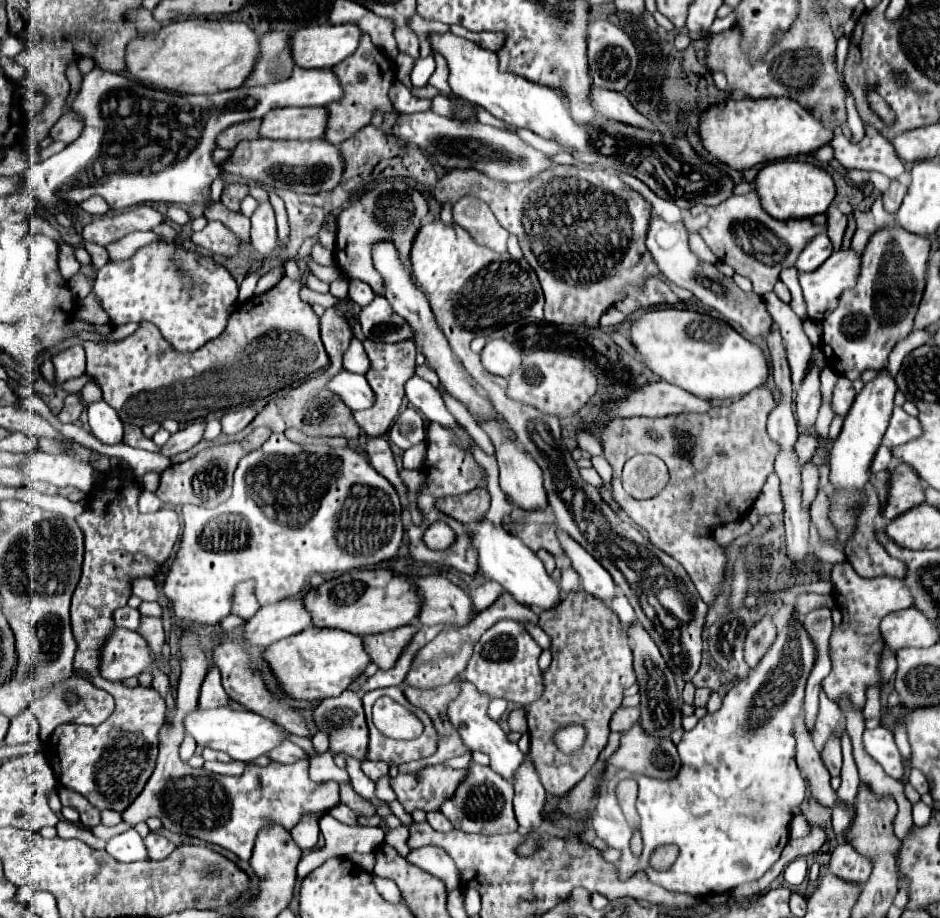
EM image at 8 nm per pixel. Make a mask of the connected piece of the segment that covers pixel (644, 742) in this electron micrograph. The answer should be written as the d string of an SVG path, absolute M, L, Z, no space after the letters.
M636 722L630 730L622 732L620 748L614 752L614 756L608 760L608 764L614 768L626 768L634 774L644 774L644 776L658 778L658 780L672 780L678 776L678 772L682 768L682 760L678 756L676 744L670 738L658 738L658 736L648 734L640 722Z

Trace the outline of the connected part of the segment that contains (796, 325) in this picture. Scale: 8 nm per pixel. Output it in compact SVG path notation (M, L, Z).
M768 292L762 298L782 334L788 362L790 362L790 372L792 372L792 384L794 384L794 390L798 390L810 368L808 364L810 364L812 344L802 330L802 320L792 312L790 304L782 302L774 292Z

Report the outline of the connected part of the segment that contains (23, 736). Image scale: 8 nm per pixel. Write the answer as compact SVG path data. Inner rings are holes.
M24 710L20 716L10 720L10 730L4 738L6 746L20 746L28 742L38 742L40 738L40 726L36 716L30 710Z

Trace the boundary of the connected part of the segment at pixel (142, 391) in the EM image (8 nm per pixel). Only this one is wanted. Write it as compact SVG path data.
M284 276L272 290L242 302L236 308L236 312L230 316L224 334L208 342L204 350L196 350L196 354L188 354L188 358L176 358L176 354L172 354L172 348L164 342L160 330L156 330L156 326L148 322L140 322L140 328L132 336L124 338L122 342L116 344L88 342L88 346L84 346L88 358L86 372L96 378L96 382L102 388L104 400L118 412L120 420L140 426L148 422L160 424L164 418L174 418L178 422L192 422L216 410L284 390L296 380L310 376L314 370L324 368L330 362L320 340L318 316L314 314L308 302L302 302L300 290L302 290L302 282Z

